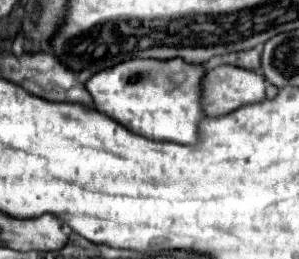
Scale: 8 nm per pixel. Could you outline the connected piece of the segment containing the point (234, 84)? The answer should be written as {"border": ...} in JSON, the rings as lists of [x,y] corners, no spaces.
{"border":[[[215,66],[201,80],[201,110],[209,116],[229,114],[245,104],[265,100],[265,78],[237,66]]]}

